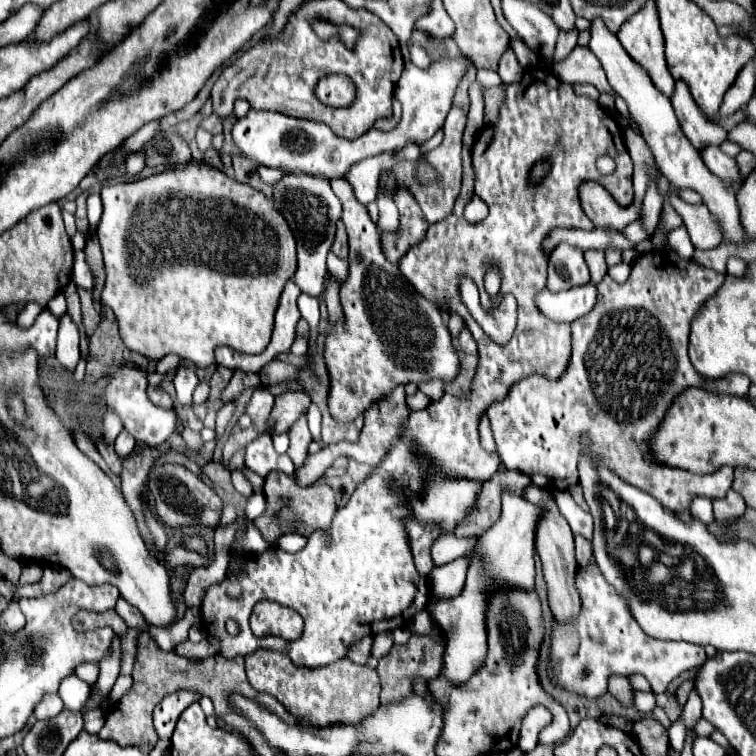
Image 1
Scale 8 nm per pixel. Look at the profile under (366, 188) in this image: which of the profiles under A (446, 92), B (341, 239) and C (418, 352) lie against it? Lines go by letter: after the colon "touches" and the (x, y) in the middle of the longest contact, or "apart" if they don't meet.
A: touches (392, 151)
B: apart
C: touches (353, 191)

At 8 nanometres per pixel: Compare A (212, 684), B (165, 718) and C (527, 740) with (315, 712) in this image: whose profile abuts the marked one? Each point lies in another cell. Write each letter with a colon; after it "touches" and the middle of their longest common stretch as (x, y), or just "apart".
A: touches (275, 697)
B: apart
C: apart

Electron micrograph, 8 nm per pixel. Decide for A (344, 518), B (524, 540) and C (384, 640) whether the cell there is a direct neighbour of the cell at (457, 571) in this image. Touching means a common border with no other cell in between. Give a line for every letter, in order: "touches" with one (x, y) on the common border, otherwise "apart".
A: touches (428, 587)
B: touches (460, 590)
C: apart

